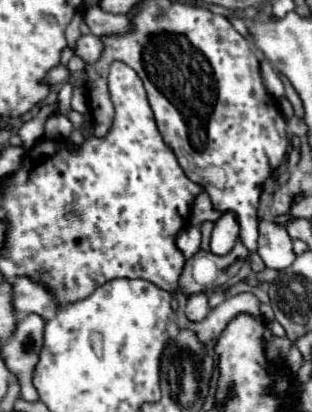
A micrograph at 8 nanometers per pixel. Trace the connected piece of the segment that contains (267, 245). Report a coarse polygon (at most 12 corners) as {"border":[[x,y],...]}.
{"border":[[260,219],[258,255],[272,269],[294,263],[292,239]]}

